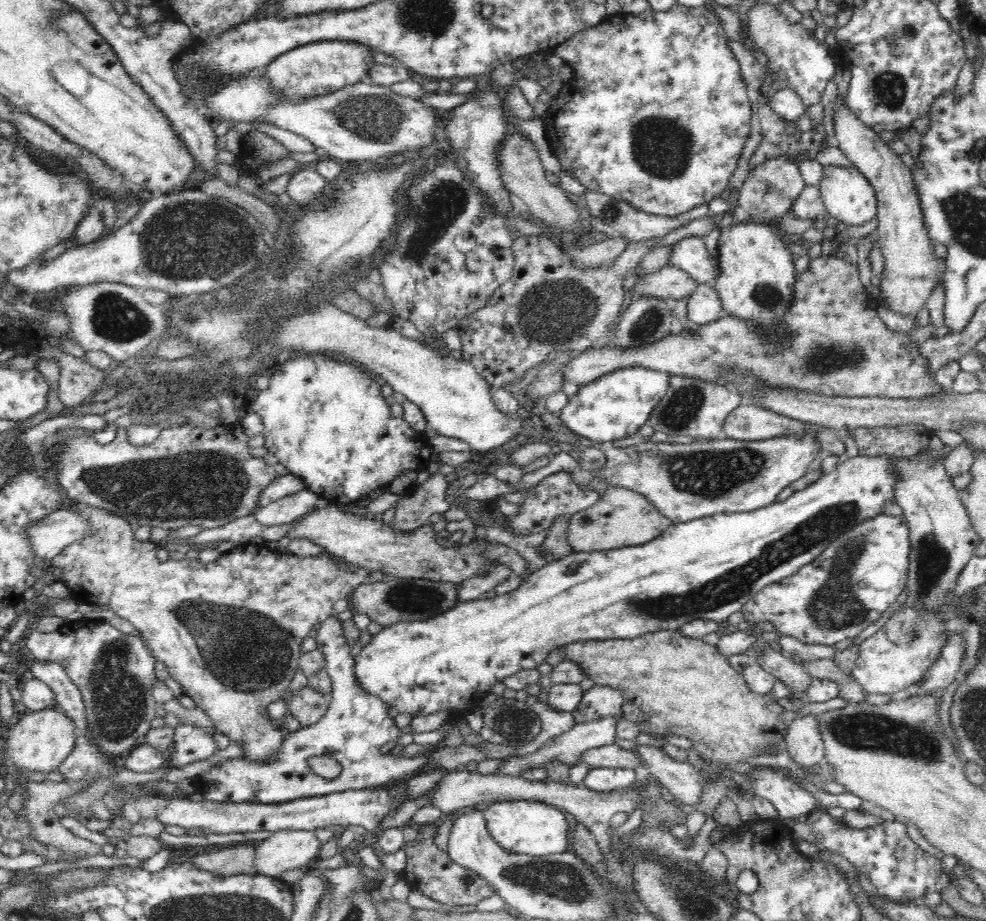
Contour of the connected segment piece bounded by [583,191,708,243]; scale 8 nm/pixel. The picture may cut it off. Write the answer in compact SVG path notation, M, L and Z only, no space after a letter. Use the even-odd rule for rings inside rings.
M586 191L583 194L584 204L591 214L591 228L595 233L603 233L610 238L625 238L627 242L644 242L644 240L652 240L652 238L662 238L666 234L670 234L672 230L676 230L679 226L684 226L691 220L696 218L704 218L708 216L708 203L700 203L698 206L679 214L678 217L667 217L664 215L648 214L643 210L630 206L625 200L617 198L605 198L600 192Z

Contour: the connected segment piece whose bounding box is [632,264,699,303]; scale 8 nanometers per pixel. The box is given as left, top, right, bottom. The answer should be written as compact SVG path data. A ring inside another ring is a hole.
M667 264L652 274L643 275L636 282L632 293L639 297L649 294L674 303L690 296L698 284L699 282L692 279L684 270Z

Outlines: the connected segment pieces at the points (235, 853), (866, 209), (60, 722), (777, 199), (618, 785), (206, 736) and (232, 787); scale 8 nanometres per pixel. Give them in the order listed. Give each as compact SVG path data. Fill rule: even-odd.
M241 844L226 845L224 849L192 858L194 866L223 877L234 874L254 874L256 847Z
M830 164L824 167L824 178L820 182L819 190L825 204L828 216L833 216L838 222L844 222L847 227L864 224L876 218L877 198L874 188L869 181L854 167L838 167Z
M48 707L39 711L27 711L23 718L9 731L6 738L4 758L13 760L22 777L42 771L48 774L58 770L60 763L75 747L75 724L60 708Z
M784 155L770 157L758 164L750 171L739 191L737 198L739 206L746 210L752 219L759 222L773 223L776 218L786 215L798 195L807 186L798 164L799 162L792 157L784 157Z
M592 767L581 785L599 793L607 793L633 788L634 782L636 782L634 769L628 767Z
M180 723L175 728L169 764L176 768L184 768L192 762L212 755L218 750L212 736L200 726Z
M333 613L321 623L315 638L317 650L326 659L325 670L332 679L332 694L326 714L316 724L290 732L283 738L275 757L265 763L240 756L201 773L204 791L201 799L216 803L283 804L345 790L392 786L436 768L429 764L428 754L402 758L380 752L381 746L399 738L400 727L390 717L384 701L360 687L355 674L355 658L351 654L352 646L347 643L342 623L335 618L336 615ZM312 756L334 758L342 766L342 772L332 780L314 774L306 763Z

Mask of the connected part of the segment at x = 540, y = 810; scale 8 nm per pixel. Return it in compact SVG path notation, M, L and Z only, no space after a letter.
M522 800L488 803L483 811L489 833L502 848L514 854L529 854L533 857L568 850L568 822L562 813L550 805Z

